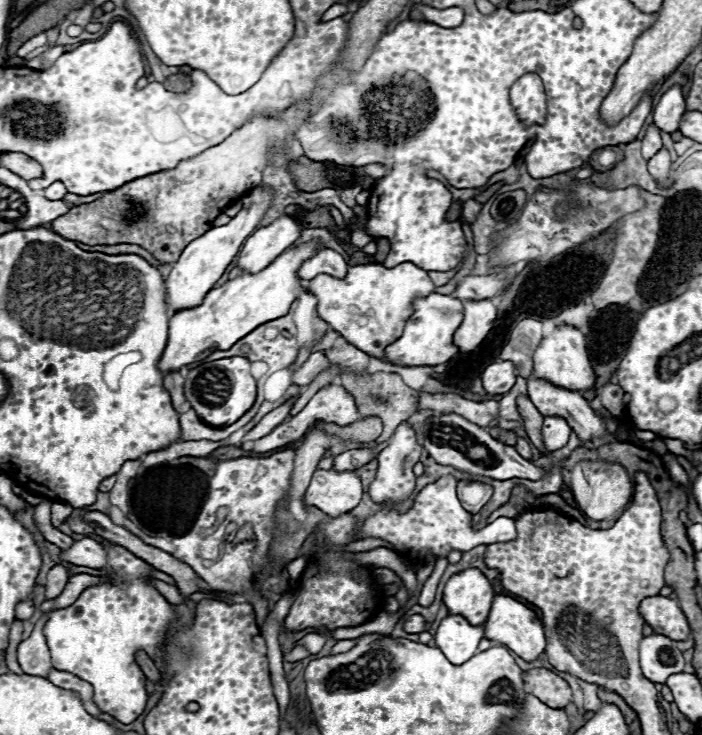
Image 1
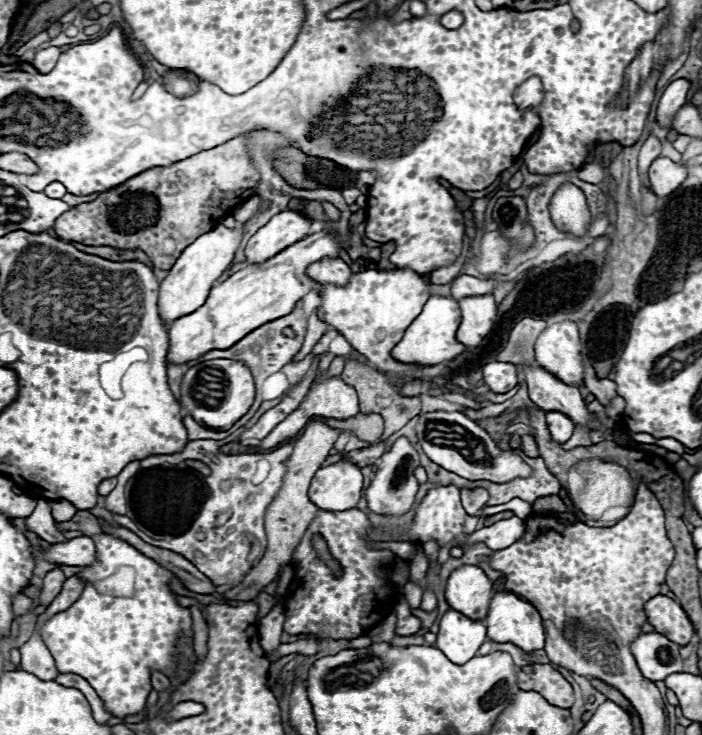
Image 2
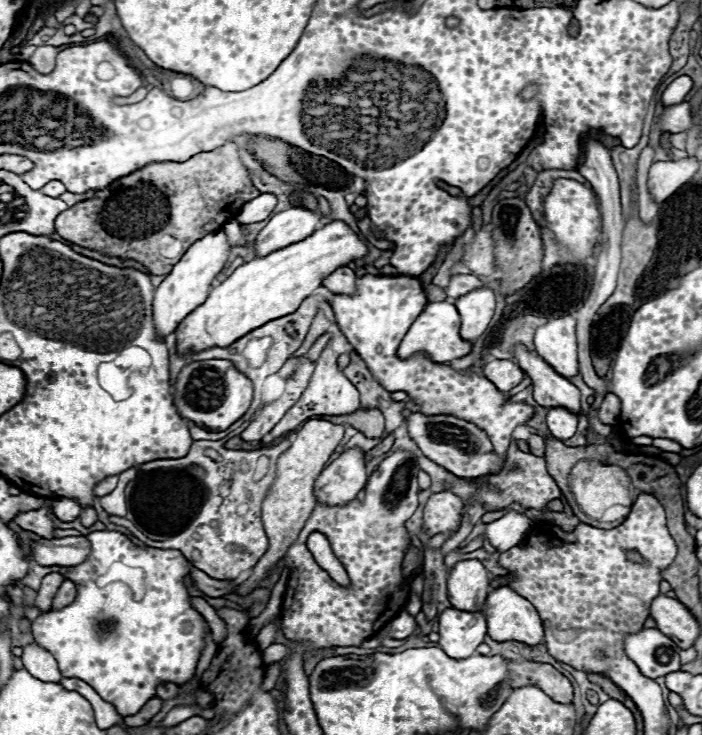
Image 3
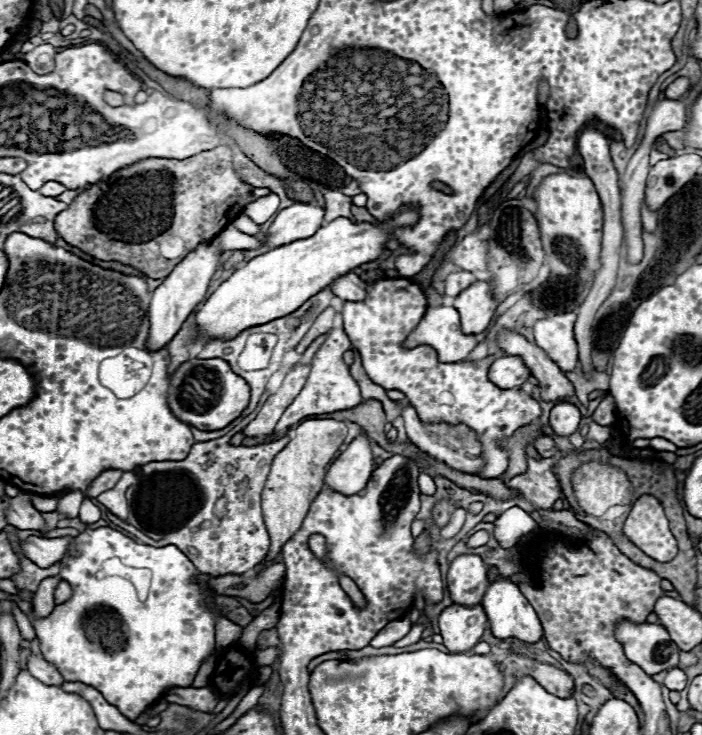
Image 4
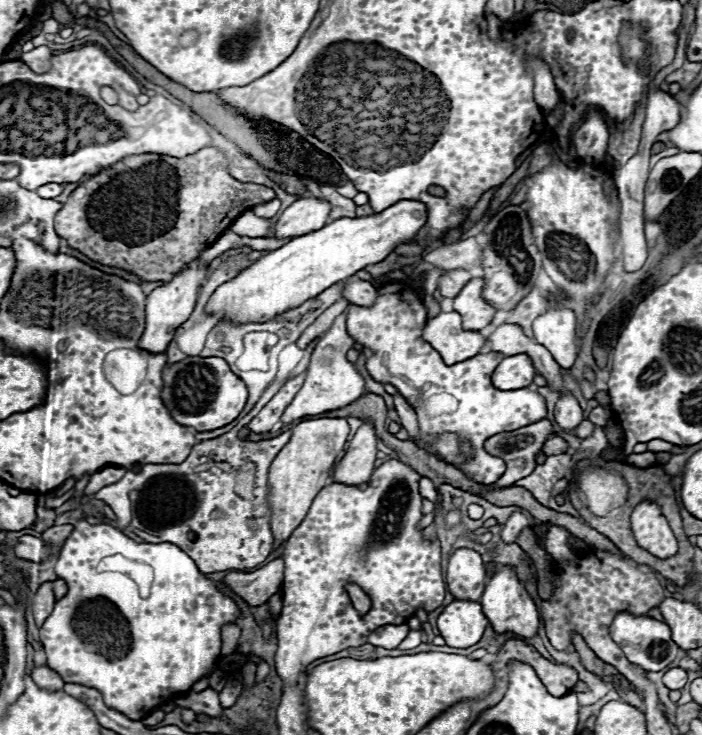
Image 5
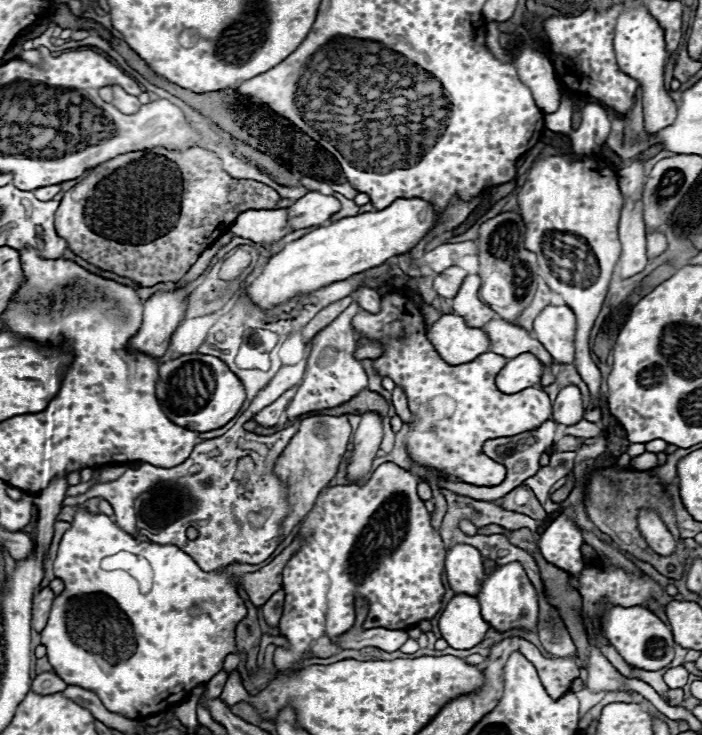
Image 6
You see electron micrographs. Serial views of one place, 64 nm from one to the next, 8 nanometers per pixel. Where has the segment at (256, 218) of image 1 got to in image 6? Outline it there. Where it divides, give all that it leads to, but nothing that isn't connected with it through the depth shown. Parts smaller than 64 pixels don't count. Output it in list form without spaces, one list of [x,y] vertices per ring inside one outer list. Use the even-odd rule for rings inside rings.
[[[186,288],[174,292],[156,292],[144,302],[142,326],[126,346],[130,352],[142,352],[150,358],[164,356],[170,336],[186,312],[184,298],[180,300],[184,290]]]

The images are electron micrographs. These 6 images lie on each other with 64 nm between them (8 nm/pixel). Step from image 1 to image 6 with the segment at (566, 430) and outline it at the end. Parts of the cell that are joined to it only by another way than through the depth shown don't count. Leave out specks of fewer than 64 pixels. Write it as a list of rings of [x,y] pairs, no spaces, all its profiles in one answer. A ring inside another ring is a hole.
[[[574,384],[564,386],[558,398],[554,400],[554,422],[572,426],[582,420],[582,414],[584,414],[584,406],[582,406],[580,388]]]

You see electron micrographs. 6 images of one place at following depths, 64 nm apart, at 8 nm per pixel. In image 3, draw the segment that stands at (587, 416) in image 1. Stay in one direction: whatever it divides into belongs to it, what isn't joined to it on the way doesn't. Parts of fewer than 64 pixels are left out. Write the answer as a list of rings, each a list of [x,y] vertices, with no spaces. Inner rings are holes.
[[[516,346],[514,358],[520,368],[532,378],[534,398],[540,406],[564,406],[580,414],[580,390],[564,376],[560,376],[548,362],[544,362],[536,352],[530,352],[526,346]]]

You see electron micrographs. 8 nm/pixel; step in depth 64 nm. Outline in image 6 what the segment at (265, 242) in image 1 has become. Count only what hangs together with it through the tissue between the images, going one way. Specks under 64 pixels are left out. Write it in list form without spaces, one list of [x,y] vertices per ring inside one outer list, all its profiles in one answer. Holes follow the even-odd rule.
[[[310,190],[306,196],[298,198],[288,208],[288,218],[290,218],[290,226],[294,230],[298,230],[304,226],[322,224],[324,220],[328,220],[338,210],[340,210],[340,200],[336,196]]]

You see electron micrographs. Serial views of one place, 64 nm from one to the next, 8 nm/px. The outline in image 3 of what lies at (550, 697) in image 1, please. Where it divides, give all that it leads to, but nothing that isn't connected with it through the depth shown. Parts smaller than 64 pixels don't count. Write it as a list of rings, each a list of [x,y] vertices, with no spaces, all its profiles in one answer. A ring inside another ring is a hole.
[[[508,660],[508,672],[510,672],[512,688],[534,684],[542,688],[548,696],[552,696],[556,702],[572,702],[570,680],[550,664],[528,662],[528,660],[524,662]]]

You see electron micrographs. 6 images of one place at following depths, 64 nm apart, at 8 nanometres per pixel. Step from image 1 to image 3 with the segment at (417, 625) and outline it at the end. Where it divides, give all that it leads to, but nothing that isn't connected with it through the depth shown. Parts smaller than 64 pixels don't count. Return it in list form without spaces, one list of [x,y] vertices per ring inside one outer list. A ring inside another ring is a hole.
[[[402,610],[390,624],[388,624],[388,636],[394,638],[394,640],[402,640],[402,638],[408,638],[416,628],[416,620],[406,612]]]

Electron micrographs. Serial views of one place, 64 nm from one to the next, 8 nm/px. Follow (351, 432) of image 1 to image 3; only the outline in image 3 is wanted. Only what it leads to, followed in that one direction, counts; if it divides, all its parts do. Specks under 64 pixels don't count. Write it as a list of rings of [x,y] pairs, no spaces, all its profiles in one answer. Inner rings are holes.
[[[360,408],[352,414],[328,416],[328,420],[332,420],[334,424],[350,424],[350,426],[358,428],[366,438],[382,440],[382,434],[384,434],[384,416],[376,408],[368,408],[368,410]]]

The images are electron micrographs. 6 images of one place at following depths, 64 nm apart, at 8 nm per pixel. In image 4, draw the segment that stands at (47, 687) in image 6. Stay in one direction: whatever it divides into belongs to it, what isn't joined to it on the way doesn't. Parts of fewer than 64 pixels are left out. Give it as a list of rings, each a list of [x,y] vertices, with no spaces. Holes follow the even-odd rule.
[[[30,654],[30,658],[28,658],[28,672],[36,680],[40,680],[42,684],[46,684],[46,686],[60,686],[60,682],[64,682],[62,676],[60,676],[60,672],[50,662],[46,662],[42,656]]]

